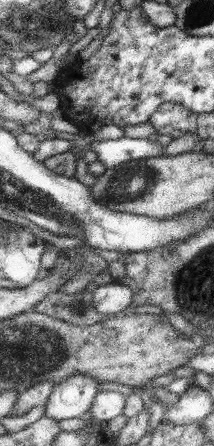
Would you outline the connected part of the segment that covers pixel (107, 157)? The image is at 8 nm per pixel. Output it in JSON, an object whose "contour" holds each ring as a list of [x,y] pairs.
{"contour":[[[120,137],[120,139],[102,139],[90,142],[92,152],[105,169],[110,169],[130,160],[141,160],[148,157],[162,157],[161,151],[164,147],[157,145],[154,141],[147,139],[131,139]]]}

